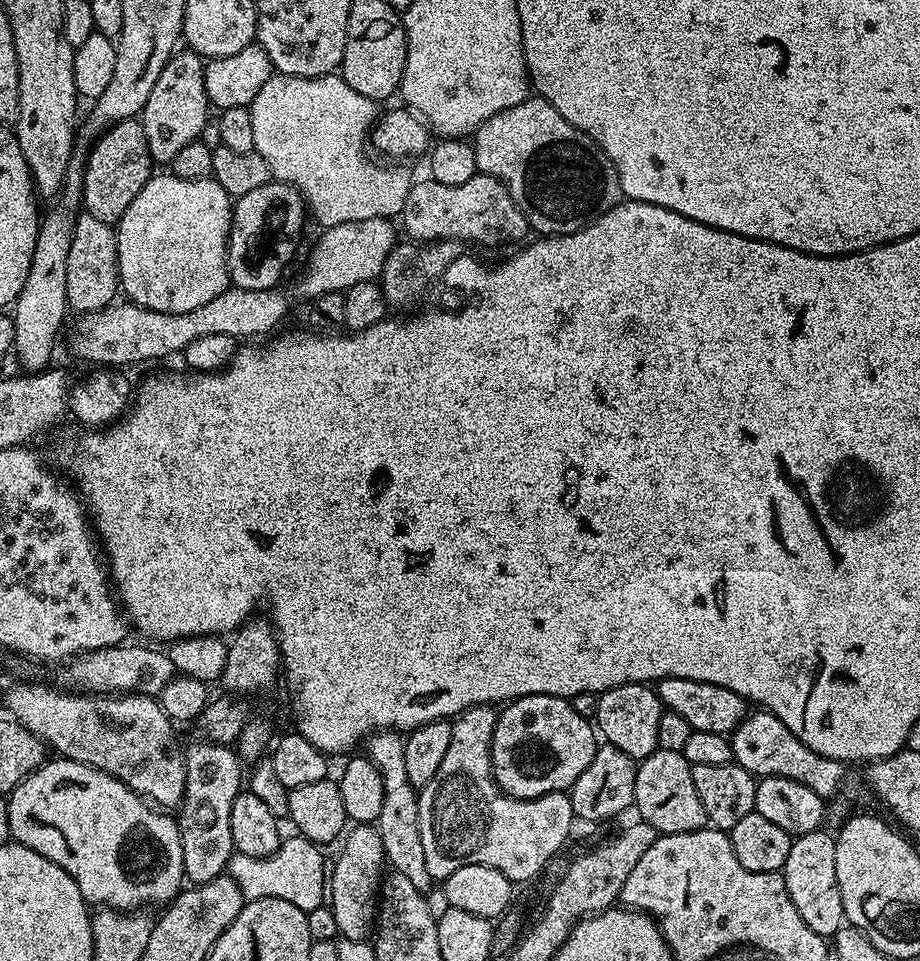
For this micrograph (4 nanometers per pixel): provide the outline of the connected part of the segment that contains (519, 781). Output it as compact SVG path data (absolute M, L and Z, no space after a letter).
M530 694L507 701L499 709L492 739L492 776L507 796L519 800L536 800L542 794L571 789L572 783L590 766L598 747L598 736L590 720L583 717L563 696Z

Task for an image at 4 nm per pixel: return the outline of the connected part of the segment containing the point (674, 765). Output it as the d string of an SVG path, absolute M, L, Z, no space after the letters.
M657 747L655 752L636 765L634 808L640 811L639 819L660 834L693 832L708 824L706 810L702 810L702 798L698 798L698 790L694 790L692 765L683 752L662 747Z

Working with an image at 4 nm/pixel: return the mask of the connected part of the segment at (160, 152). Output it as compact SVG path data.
M177 51L166 62L162 74L158 74L158 82L154 82L150 98L146 98L146 106L138 119L144 128L150 154L157 165L171 165L174 154L178 154L182 146L188 146L190 142L200 139L210 115L204 81L205 63L205 57L197 52Z

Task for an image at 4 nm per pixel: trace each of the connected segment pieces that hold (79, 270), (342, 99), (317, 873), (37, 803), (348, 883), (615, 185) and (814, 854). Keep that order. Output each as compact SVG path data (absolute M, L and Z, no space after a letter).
M87 214L76 217L76 225L70 234L68 256L64 261L64 298L69 309L76 314L97 312L117 299L120 287L120 267L116 249L115 227Z
M273 74L268 77L268 81L258 90L258 94L250 107L252 117L254 118L254 146L256 147L256 152L262 154L262 158L266 158L273 177L275 177L279 183L290 184L298 189L300 195L305 199L307 207L310 209L311 219L313 216L313 218L320 223L319 227L321 229L333 228L342 222L356 222L362 218L378 218L379 216L396 218L403 213L406 194L410 194L414 183L413 177L408 177L408 172L404 169L407 167L388 166L392 168L379 168L379 166L368 157L370 133L378 119L378 111L376 112L378 104L377 101L358 94L358 90L354 90L344 81L343 75L329 74L326 76L315 76L314 78L298 78L297 76Z
M292 834L269 856L233 855L227 871L238 882L245 901L282 898L282 902L291 902L298 910L308 913L321 907L326 900L326 868L324 872L324 856L320 852L323 852L321 845L305 836Z
M63 758L52 759L41 764L39 768L35 768L20 785L12 789L10 795L7 797L8 831L11 839L15 843L24 844L30 850L34 850L38 854L50 858L50 862L62 866L62 870L66 870L66 874L70 874L70 878L74 878L78 890L82 890L82 894L89 905L118 908L121 910L140 910L148 906L144 904L160 904L159 906L164 906L175 900L186 884L184 879L184 863L182 862L182 838L180 837L179 823L173 817L171 820L168 817L171 815L167 811L153 806L143 796L139 796L137 792L127 788L118 778L114 778L97 768L91 768L89 764L79 764L73 760L65 760Z
M358 824L353 828L355 829L352 832L350 830L345 835L343 841L343 844L345 843L344 848L338 858L338 862L334 866L333 872L331 869L328 898L340 936L346 940L363 942L367 941L375 931L376 918L379 915L379 887L380 881L384 877L382 866L385 867L386 857L379 831L373 825Z
M539 94L529 95L528 99L486 118L474 133L472 149L476 155L476 167L483 175L494 176L508 187L510 198L522 210L528 220L528 227L540 236L569 236L597 216L606 214L618 203L622 193L618 174L608 161L608 156L582 130L578 130L550 102Z
M824 831L807 832L793 839L782 875L786 882L786 894L790 894L790 902L794 902L794 910L798 910L802 922L806 922L814 934L832 938L839 928L845 927L846 921L836 877L836 838L831 831Z

